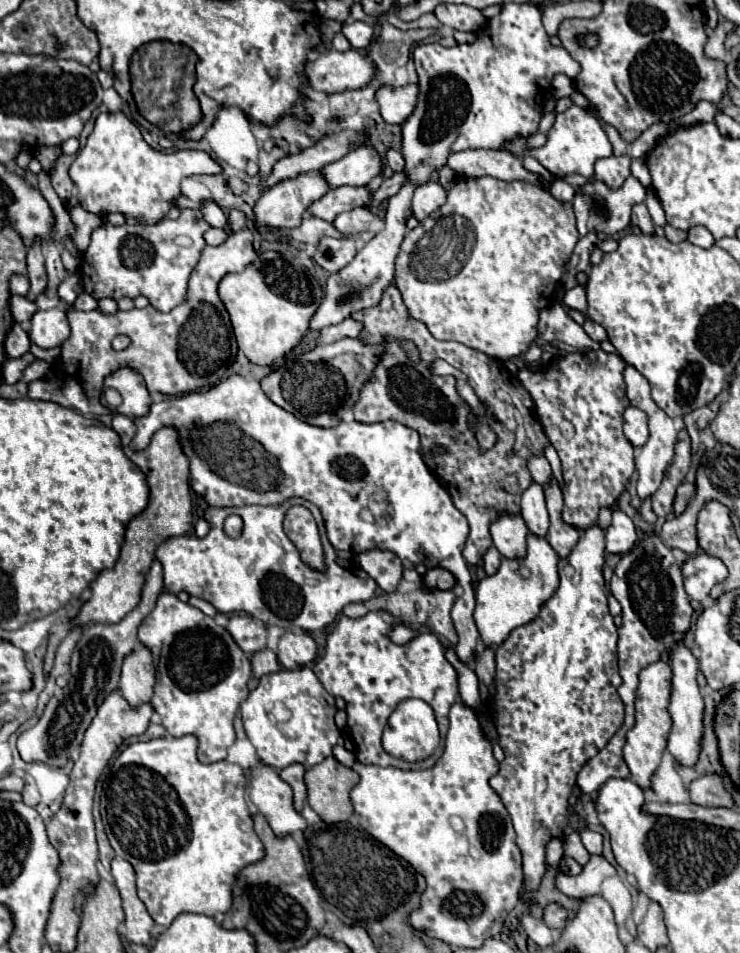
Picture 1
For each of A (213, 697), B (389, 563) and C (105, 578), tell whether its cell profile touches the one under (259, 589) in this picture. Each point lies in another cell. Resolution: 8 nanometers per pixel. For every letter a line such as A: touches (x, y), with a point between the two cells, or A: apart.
A: touches (170, 592)
B: touches (366, 573)
C: touches (167, 539)

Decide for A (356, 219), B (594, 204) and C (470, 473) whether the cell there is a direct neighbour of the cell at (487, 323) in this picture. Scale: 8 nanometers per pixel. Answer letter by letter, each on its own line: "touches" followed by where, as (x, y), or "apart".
A: apart
B: touches (575, 219)
C: touches (441, 339)

